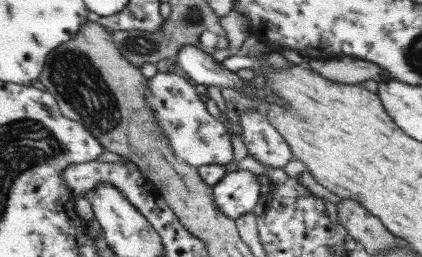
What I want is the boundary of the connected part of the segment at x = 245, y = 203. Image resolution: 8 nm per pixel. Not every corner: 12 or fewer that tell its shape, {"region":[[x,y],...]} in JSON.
{"region":[[239,169],[214,190],[221,210],[237,219],[257,206],[257,175]]}

